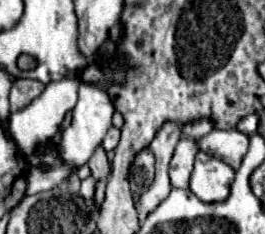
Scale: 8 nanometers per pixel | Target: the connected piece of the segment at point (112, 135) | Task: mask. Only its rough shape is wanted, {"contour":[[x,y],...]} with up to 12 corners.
{"contour":[[111,127],[101,147],[109,153],[119,143],[119,129]]}

